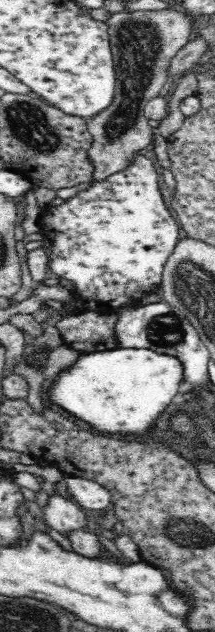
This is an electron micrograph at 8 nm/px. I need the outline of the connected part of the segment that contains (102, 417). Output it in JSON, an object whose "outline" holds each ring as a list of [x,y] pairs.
{"outline":[[[120,346],[94,354],[80,354],[74,368],[56,376],[56,384],[50,392],[66,412],[74,412],[76,418],[84,418],[98,430],[144,434],[156,416],[168,408],[172,398],[180,396],[184,388],[186,366],[178,356],[152,348]]]}

